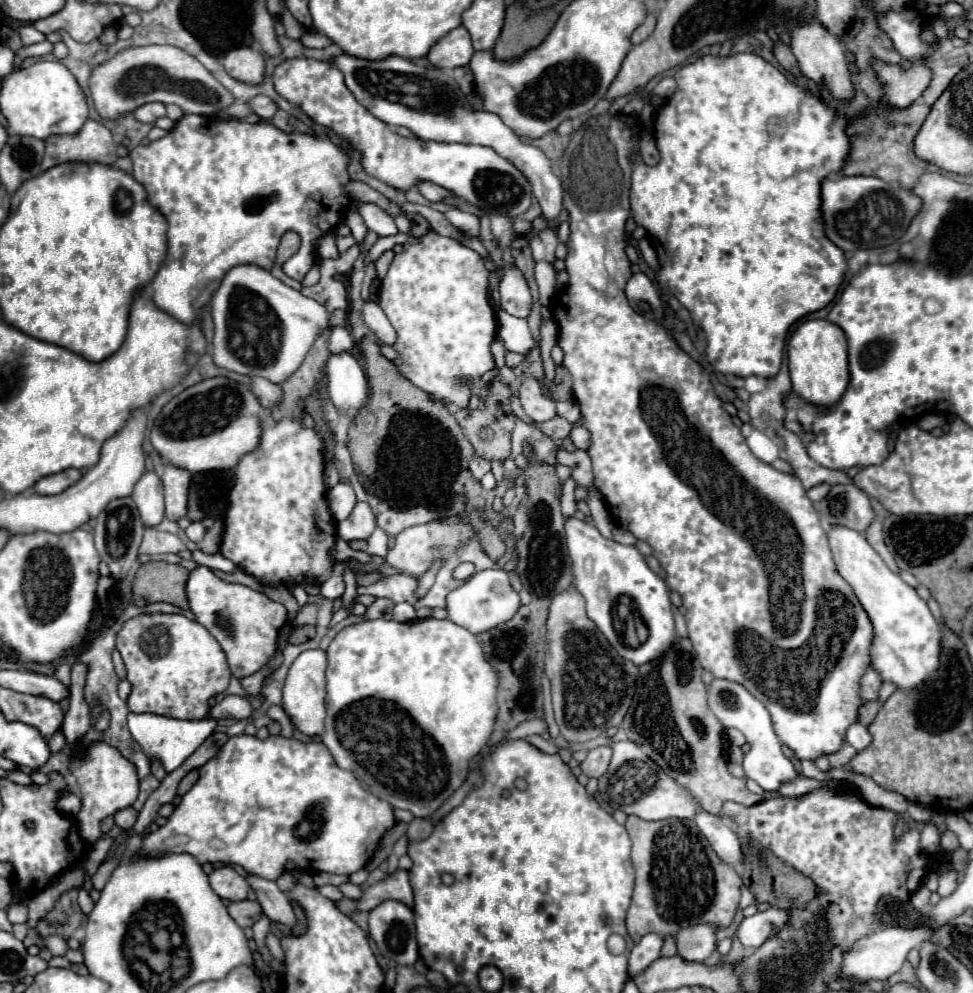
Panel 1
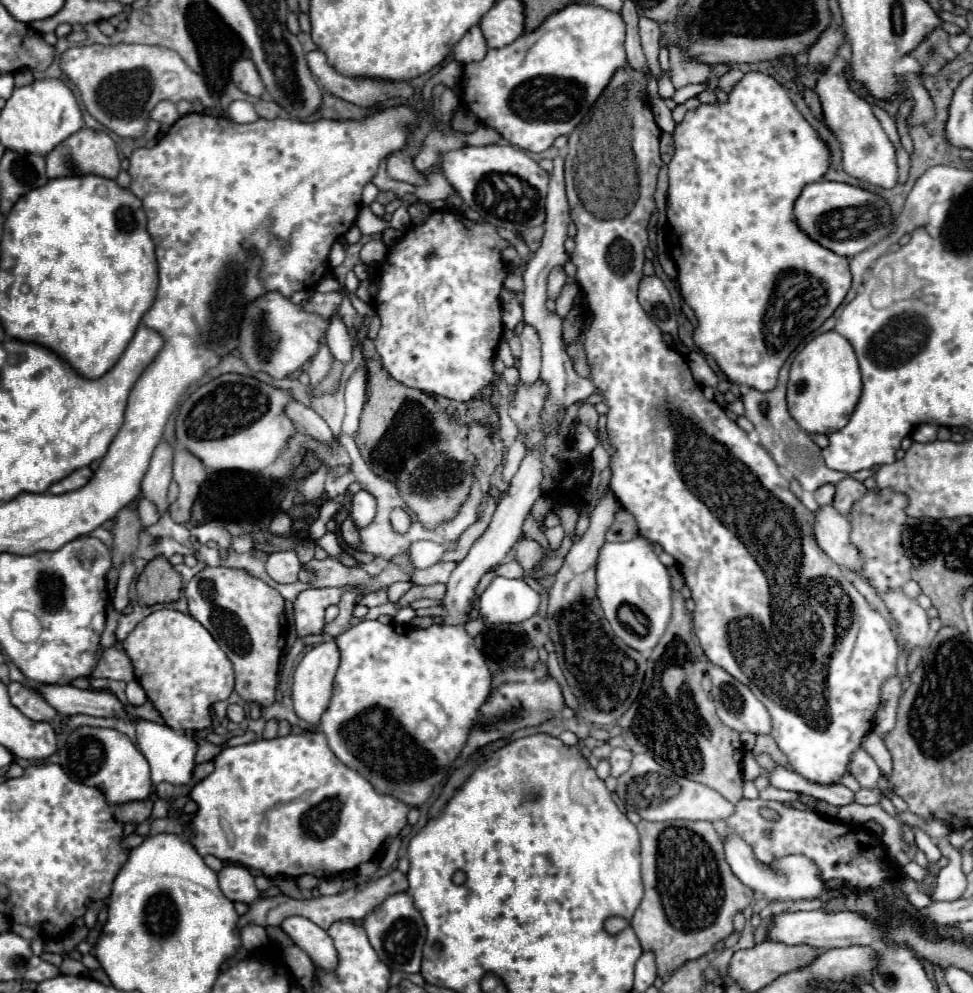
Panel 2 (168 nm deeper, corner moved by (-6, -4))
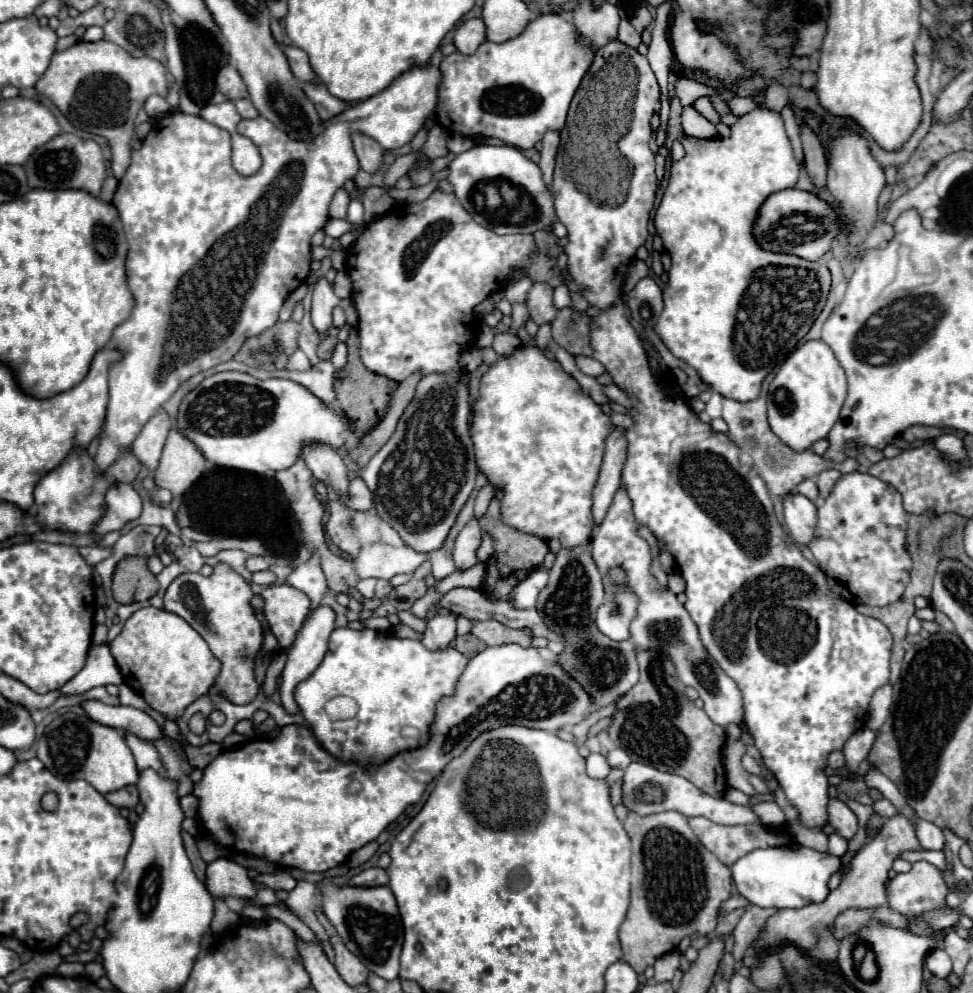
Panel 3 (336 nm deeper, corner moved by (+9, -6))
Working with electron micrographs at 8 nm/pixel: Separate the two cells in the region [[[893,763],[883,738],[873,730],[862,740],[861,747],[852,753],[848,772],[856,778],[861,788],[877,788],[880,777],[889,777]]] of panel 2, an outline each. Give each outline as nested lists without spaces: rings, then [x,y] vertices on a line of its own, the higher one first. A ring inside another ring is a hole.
[[[871,730],[871,733],[868,733],[862,740],[861,746],[871,754],[883,777],[889,777],[893,771],[893,763],[883,738],[880,738]]]
[[[862,746],[852,753],[848,772],[856,778],[861,788],[877,788],[877,782],[883,776],[871,754]]]

